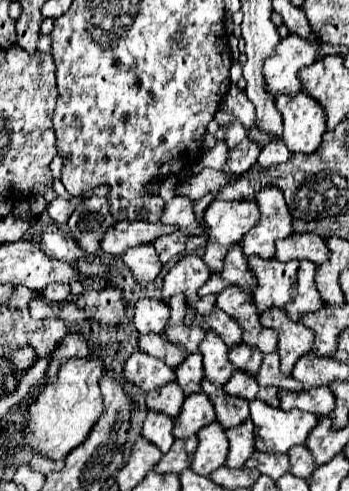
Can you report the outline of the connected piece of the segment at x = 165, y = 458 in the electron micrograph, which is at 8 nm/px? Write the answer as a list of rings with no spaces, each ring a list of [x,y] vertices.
[[[198,437],[194,439],[180,439],[172,445],[172,449],[162,455],[162,459],[156,463],[154,471],[160,473],[160,475],[166,475],[166,473],[180,473],[184,471],[188,465],[190,465],[190,459],[194,457],[194,447],[198,445]]]

